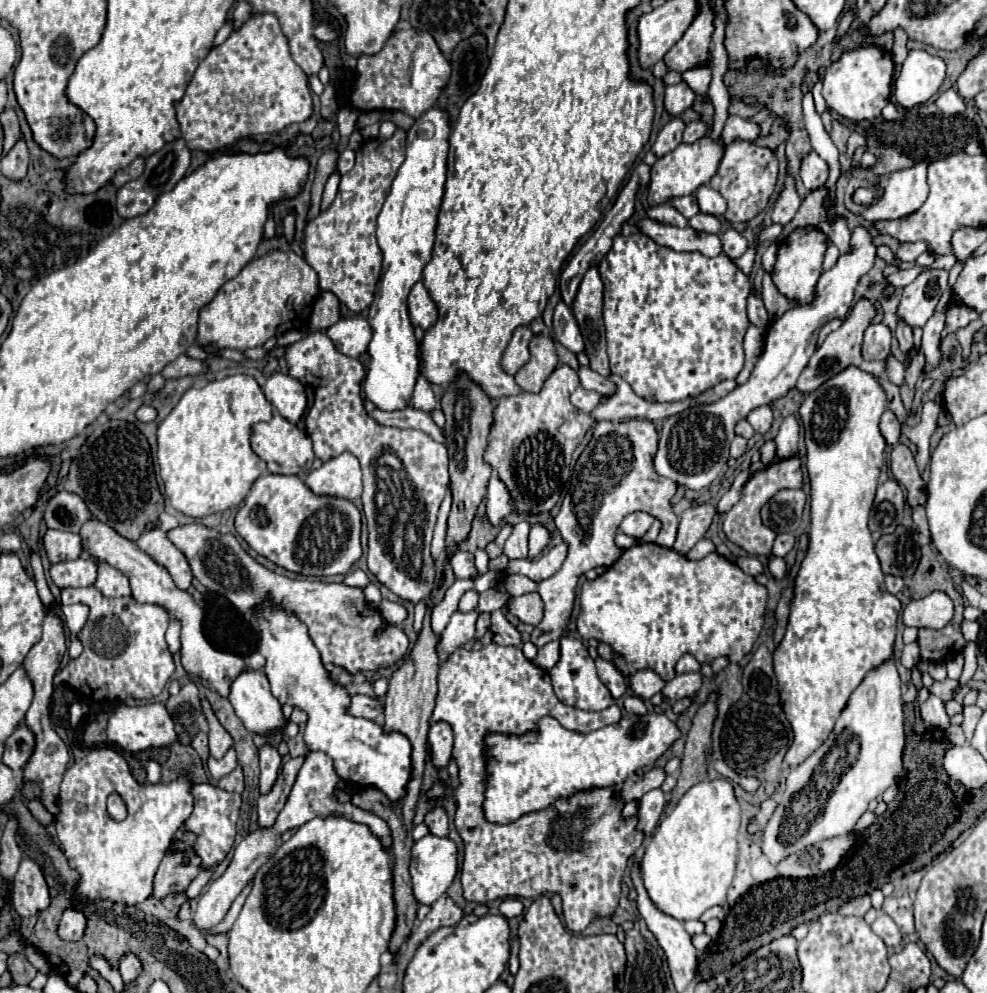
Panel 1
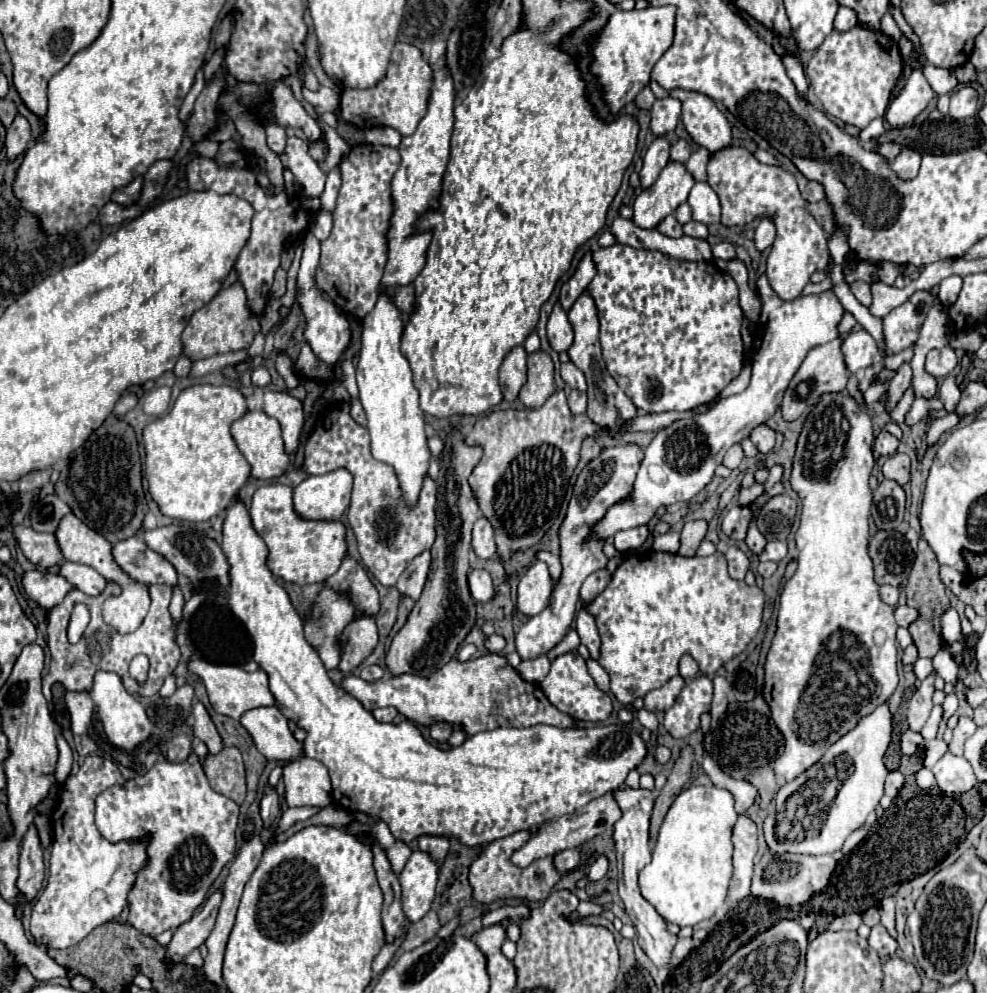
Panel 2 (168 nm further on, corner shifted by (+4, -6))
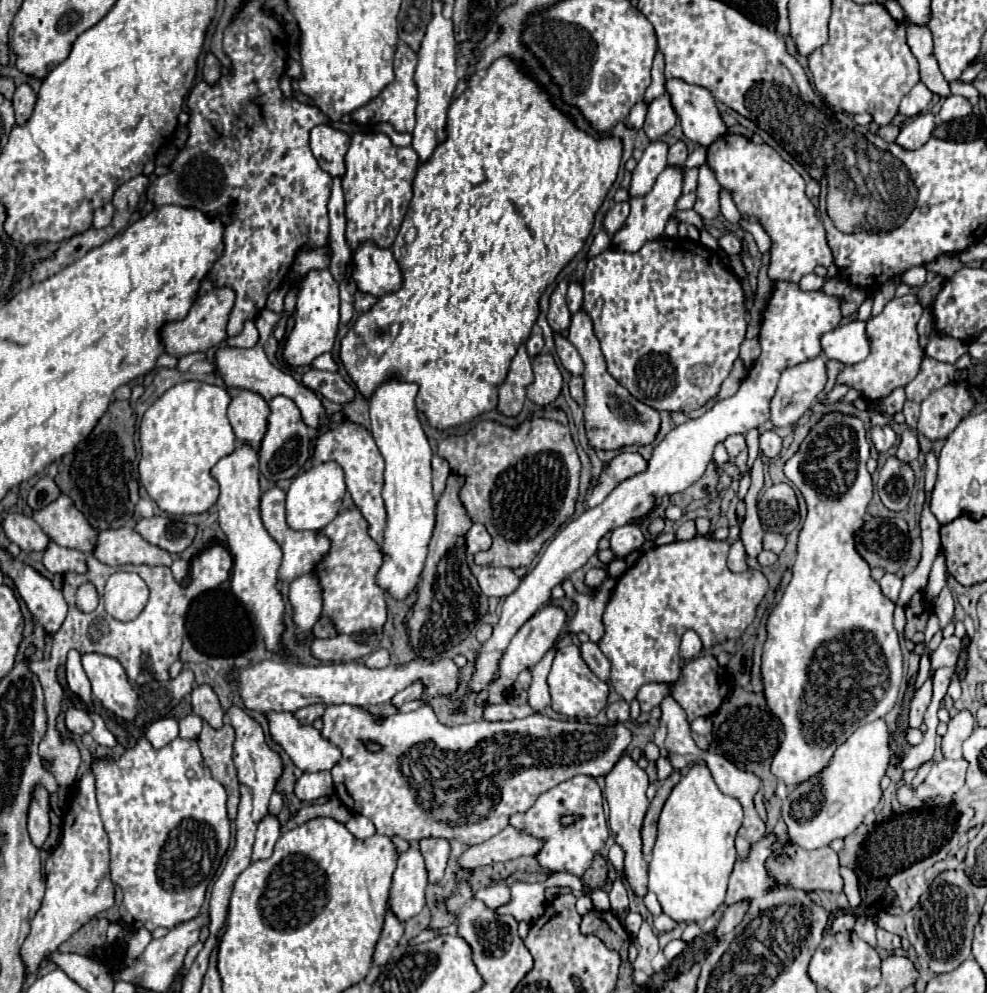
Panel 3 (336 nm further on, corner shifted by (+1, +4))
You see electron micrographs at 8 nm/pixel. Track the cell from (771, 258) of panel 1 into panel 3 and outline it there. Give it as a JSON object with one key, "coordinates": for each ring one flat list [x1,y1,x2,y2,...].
{"coordinates":[[777,282,773,288,773,296,765,308,759,342,761,342,761,356,755,362,755,366,749,370,745,380,741,382,741,388,717,402,709,412,705,412,701,418,689,420,677,428,673,428,665,440,653,450,653,456,649,460,647,472,641,472,633,478,623,480,597,508,589,508,583,516,577,520,571,520,547,546,545,554,541,556,539,564,521,580,517,592,505,598,503,612,493,628,493,634,487,642,483,642,475,654,475,670,469,680,469,692,477,694,489,686,493,680,499,660,503,652,507,650,511,638,517,634,517,630,545,604,551,600,551,590,561,584,565,578,569,578,575,570,579,570,595,552,599,540,633,520,643,518,655,504,655,498,671,496,677,492,683,492,693,482,697,482,709,462,713,460,713,450,717,442,723,442,727,436,733,434,747,434,751,428,759,428,769,420,769,400,775,394,777,380,785,368,797,366,801,362,807,362,821,354,821,336,825,332,831,332,841,322,841,300,835,296,825,296,821,290,817,292,801,292,797,284,793,282]]}

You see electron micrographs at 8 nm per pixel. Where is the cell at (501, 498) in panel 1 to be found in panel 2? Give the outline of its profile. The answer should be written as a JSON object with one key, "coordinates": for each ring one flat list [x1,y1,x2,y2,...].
{"coordinates":[[480,516,474,524,472,534,472,548,478,558,494,558,496,556,496,540,494,540,494,528,488,518]]}

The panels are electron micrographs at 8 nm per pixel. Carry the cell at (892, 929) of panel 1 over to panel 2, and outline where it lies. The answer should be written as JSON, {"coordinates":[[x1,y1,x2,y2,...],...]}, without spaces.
{"coordinates":[[876,924,868,936,868,944,882,956,882,958,890,958,896,948,898,948,898,942,888,934,888,930,882,926,882,924]]}

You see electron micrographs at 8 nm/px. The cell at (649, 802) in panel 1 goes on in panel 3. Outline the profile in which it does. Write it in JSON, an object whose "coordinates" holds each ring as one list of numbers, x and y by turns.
{"coordinates":[[623,754,613,766,613,770,605,776,605,798,611,808,609,810,611,834,615,842,625,850,625,878,637,896,643,896,647,892,647,870,645,870,645,860,641,854,641,824,649,806,649,800,645,796,647,786,649,786,649,780,645,770,639,768,637,762,633,762,631,756,627,754]]}

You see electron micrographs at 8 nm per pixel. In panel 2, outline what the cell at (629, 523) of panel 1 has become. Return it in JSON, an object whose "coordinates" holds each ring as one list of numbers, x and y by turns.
{"coordinates":[[636,526,636,528,630,528,630,530,620,530,614,534,614,546,622,552,628,552,628,550,636,550,644,544,644,540,648,538,648,528,646,526]]}

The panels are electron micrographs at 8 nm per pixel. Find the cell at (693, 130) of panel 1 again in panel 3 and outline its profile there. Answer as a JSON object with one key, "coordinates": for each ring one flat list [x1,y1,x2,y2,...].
{"coordinates":[[675,142,671,148,669,148,669,156,667,156,667,164,673,166,673,168,683,168,685,166,685,160,687,160,687,148,685,148,685,142]]}

